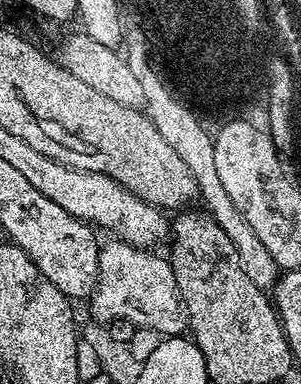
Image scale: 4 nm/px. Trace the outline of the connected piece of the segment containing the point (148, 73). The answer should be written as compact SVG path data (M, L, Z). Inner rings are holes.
M133 30L129 34L128 31L127 46L128 42L127 61L133 67L135 76L139 76L139 85L143 87L144 113L148 114L155 124L155 128L159 128L163 140L167 140L167 144L171 144L171 148L175 148L175 153L183 159L183 164L187 164L187 172L191 172L191 176L195 176L200 201L202 203L205 201L204 209L212 214L215 221L223 228L223 232L227 232L231 244L235 244L235 252L239 252L239 264L243 264L243 272L247 272L251 284L255 284L263 291L272 291L276 287L279 277L278 264L271 256L271 252L267 252L267 248L263 248L263 240L259 240L259 236L255 236L251 224L247 224L247 220L243 220L243 212L239 212L239 208L235 208L231 196L227 196L227 191L219 181L219 171L215 168L214 135L208 134L201 127L200 120L184 106L185 102L175 93L174 87L169 82L165 83L161 79L160 72L149 63L149 46L145 43L144 32Z

